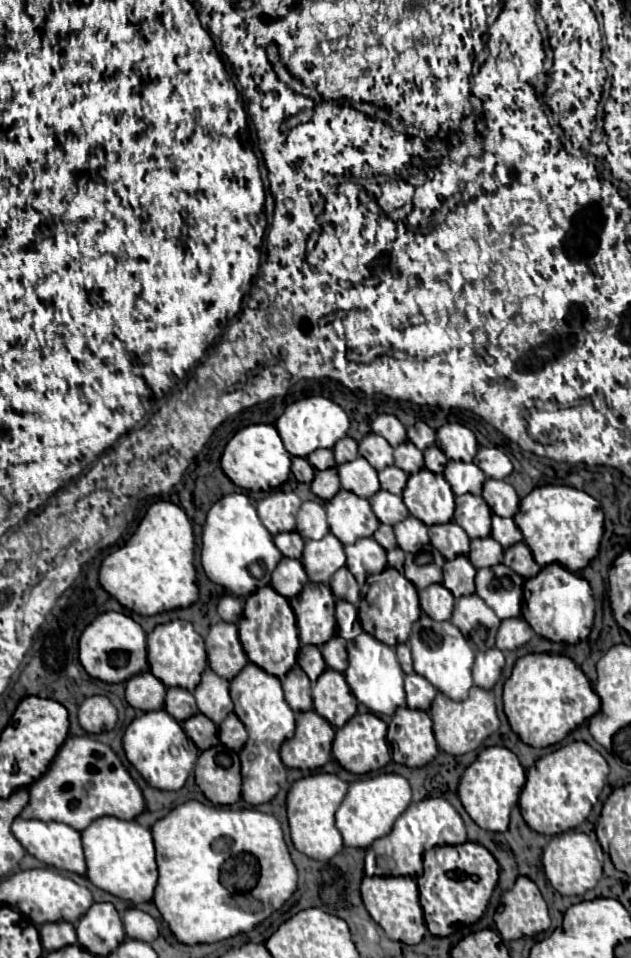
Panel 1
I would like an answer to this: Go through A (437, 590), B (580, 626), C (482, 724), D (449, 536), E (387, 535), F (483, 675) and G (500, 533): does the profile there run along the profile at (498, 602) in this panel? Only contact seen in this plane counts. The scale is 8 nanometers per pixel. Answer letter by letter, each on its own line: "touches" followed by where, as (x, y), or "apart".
A: apart
B: touches (522, 596)
C: apart
D: apart
E: apart
F: apart
G: apart

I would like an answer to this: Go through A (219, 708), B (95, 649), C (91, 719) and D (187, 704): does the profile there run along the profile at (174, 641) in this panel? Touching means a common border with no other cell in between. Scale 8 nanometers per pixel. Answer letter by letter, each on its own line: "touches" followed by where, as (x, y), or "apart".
A: touches (199, 679)
B: touches (146, 652)
C: apart
D: touches (181, 687)

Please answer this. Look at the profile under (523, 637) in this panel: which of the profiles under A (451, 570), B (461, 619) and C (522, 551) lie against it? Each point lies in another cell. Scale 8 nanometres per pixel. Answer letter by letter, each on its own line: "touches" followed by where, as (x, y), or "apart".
A: apart
B: touches (496, 633)
C: apart

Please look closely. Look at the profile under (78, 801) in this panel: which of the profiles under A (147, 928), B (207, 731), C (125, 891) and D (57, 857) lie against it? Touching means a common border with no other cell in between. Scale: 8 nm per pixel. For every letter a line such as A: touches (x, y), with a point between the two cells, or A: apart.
A: apart
B: apart
C: touches (107, 816)
D: touches (51, 820)

